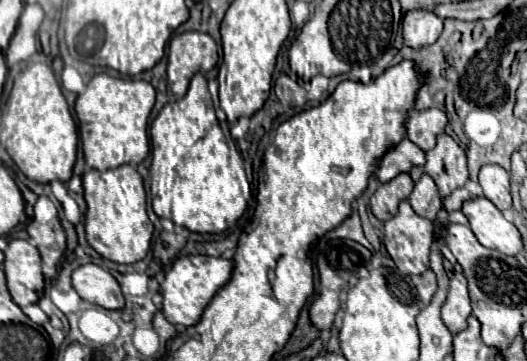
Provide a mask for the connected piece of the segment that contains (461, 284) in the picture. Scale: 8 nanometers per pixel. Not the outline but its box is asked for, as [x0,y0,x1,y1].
[442,272,472,334]

